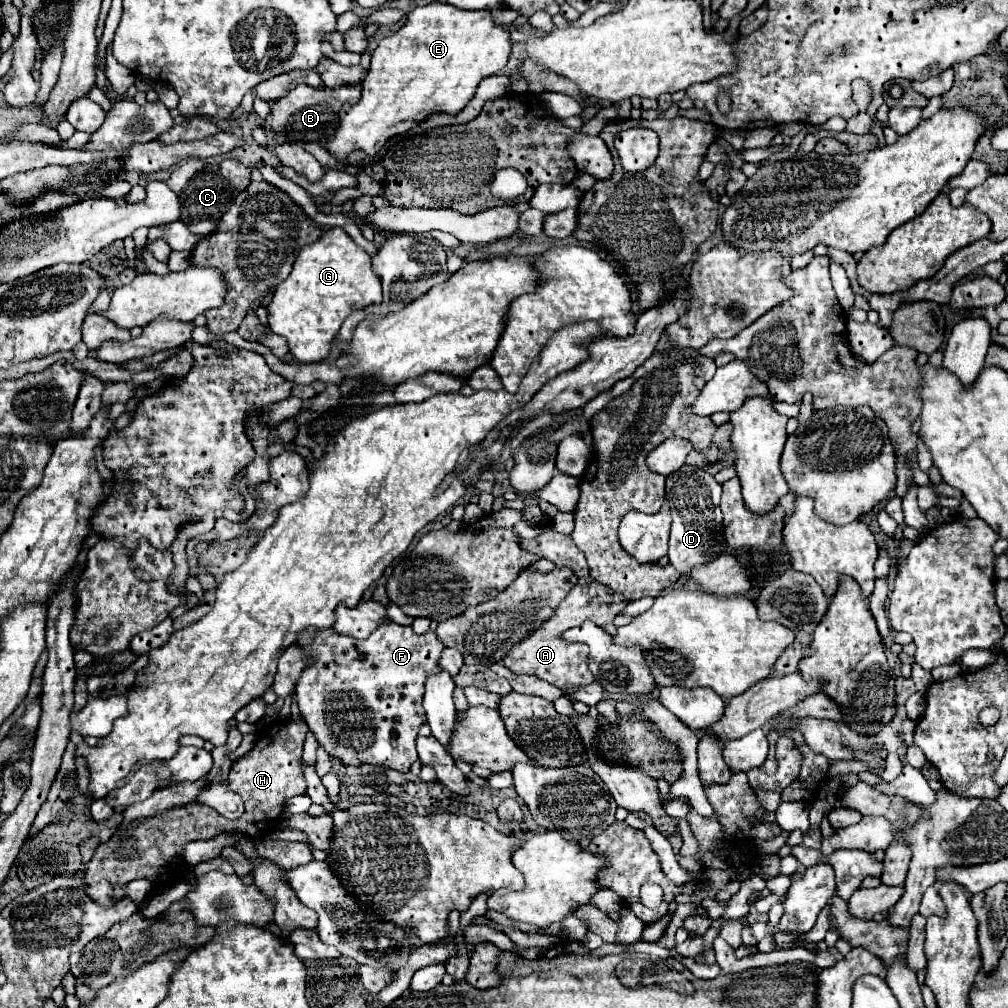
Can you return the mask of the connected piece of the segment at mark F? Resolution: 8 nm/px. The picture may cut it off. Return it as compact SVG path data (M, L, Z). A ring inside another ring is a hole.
M382 620L366 640L340 636L332 628L310 628L300 632L296 644L312 658L312 662L302 670L294 688L294 696L298 700L300 714L324 750L344 764L378 764L408 772L418 760L414 740L418 736L420 724L424 722L424 682L428 674L438 670L440 652L444 650L444 644L436 632L428 630L424 634L414 634L412 626Z

